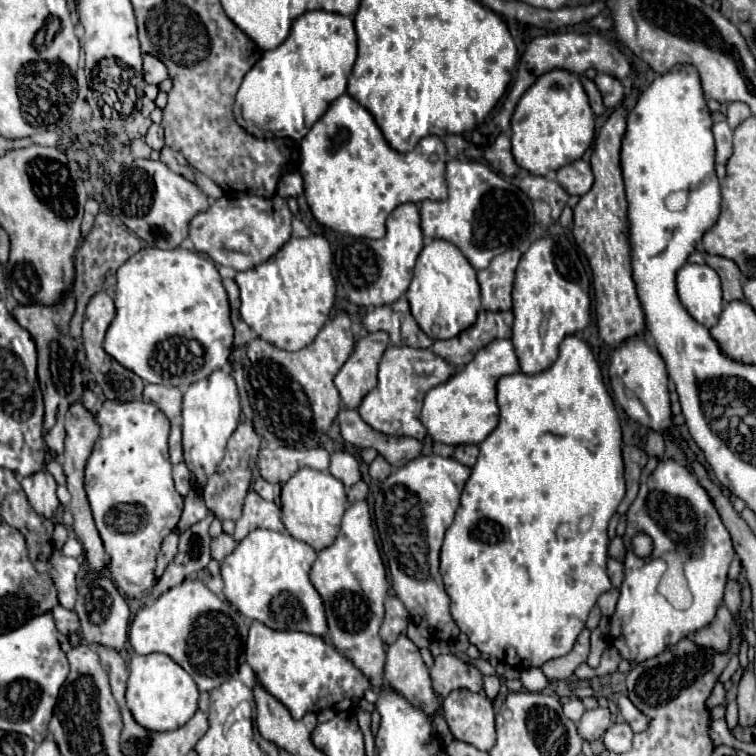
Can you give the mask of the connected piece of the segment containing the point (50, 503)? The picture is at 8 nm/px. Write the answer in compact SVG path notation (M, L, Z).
M36 472L28 478L22 478L22 488L28 496L30 506L36 510L38 516L52 520L60 502L56 498L56 482L46 472Z

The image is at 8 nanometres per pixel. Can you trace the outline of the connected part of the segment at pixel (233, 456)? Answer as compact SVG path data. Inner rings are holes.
M242 420L236 428L236 432L232 434L232 438L228 440L226 446L226 454L224 460L220 462L216 474L208 480L206 484L206 506L208 510L212 510L216 514L216 518L220 520L238 520L242 514L242 504L246 498L246 492L250 488L252 482L252 470L256 468L256 460L258 460L258 448L260 448L260 438L252 428L252 422Z

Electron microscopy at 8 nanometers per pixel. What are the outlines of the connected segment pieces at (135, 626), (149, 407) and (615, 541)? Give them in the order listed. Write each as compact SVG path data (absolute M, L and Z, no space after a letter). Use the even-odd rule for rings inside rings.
M186 578L180 586L170 588L168 592L160 594L152 604L142 606L132 624L130 624L130 644L136 650L136 654L152 654L152 652L162 652L168 654L176 664L180 664L198 684L200 692L208 692L216 686L220 686L222 682L230 680L236 672L238 672L238 646L240 646L240 638L238 638L238 630L236 624L230 616L232 608L228 602L224 602L222 598L218 598L216 594L212 594L200 580L192 580Z
M106 400L94 418L100 426L100 436L86 462L84 486L86 486L96 528L104 542L106 554L110 556L108 570L110 570L112 582L126 596L138 600L148 590L152 590L156 582L154 568L156 568L156 556L160 552L160 544L170 532L176 530L176 524L182 514L182 496L176 492L174 480L170 474L172 470L170 456L168 456L170 422L154 404L114 402L114 400Z
M616 536L616 538L612 538L612 540L610 540L610 548L608 548L608 554L610 554L612 558L616 558L618 562L622 562L622 560L624 560L626 548L624 548L624 544L622 544L622 538L620 538L620 536Z

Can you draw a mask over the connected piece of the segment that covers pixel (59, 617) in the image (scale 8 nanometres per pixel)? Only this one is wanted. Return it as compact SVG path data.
M54 606L52 608L52 614L54 614L54 620L56 620L56 628L62 632L62 634L74 634L80 630L80 622L78 622L78 616L74 614L74 610L68 610L64 606Z

